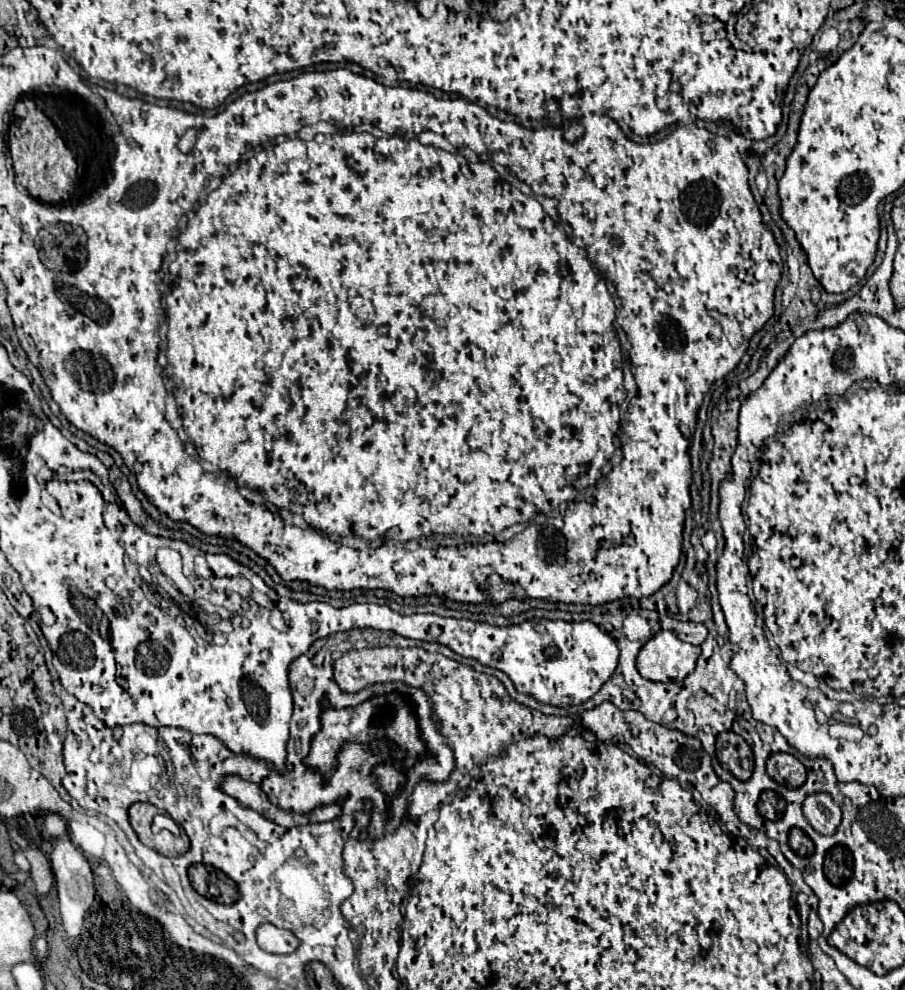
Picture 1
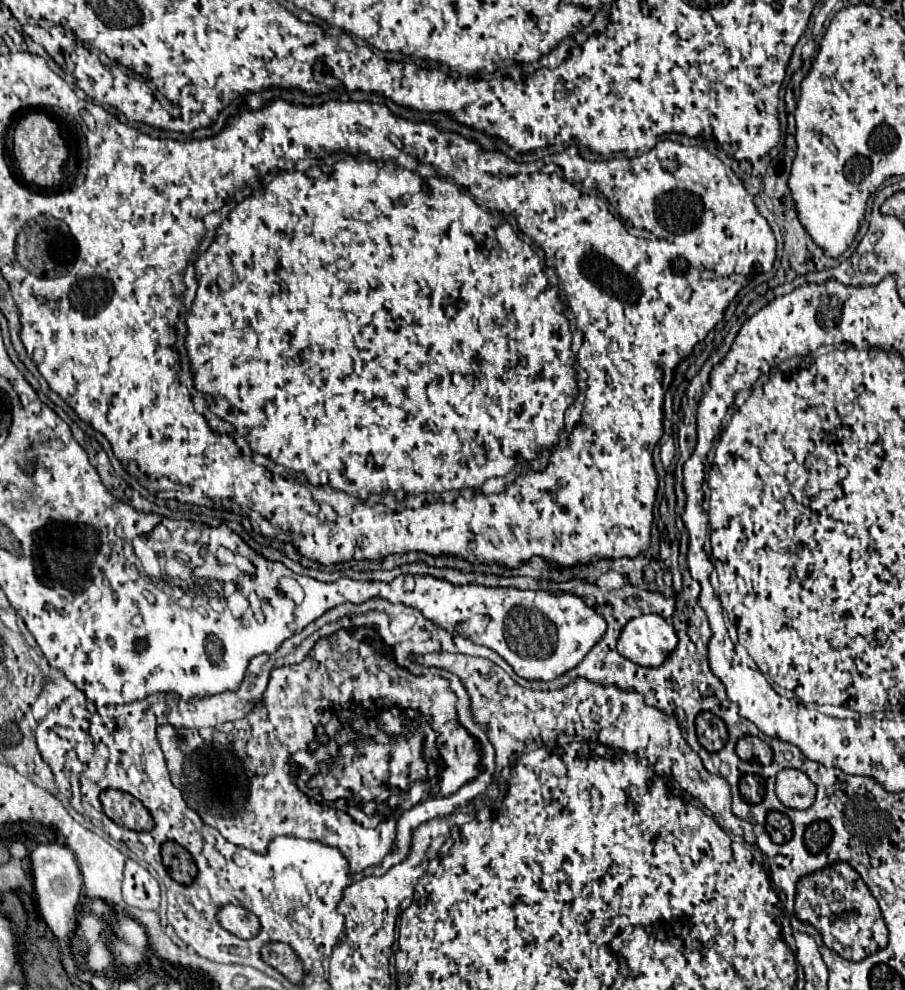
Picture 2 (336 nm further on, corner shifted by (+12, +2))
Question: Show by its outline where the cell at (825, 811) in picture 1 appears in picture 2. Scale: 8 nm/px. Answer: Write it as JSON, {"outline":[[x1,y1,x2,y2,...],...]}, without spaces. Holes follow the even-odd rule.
{"outline":[[782,769,776,775,776,795,790,809,808,809,816,797,816,785,798,769]]}

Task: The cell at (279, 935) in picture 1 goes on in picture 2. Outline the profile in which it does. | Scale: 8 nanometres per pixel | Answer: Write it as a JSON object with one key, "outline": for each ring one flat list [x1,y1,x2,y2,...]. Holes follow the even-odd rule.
{"outline":[[228,903,228,905,220,907,216,917,218,917,218,923,226,931,230,931,232,935,236,935,240,939,252,939,260,931,258,917,240,905]]}

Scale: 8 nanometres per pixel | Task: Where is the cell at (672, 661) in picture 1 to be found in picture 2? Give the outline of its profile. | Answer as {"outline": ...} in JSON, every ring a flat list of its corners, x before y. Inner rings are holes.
{"outline":[[648,613,630,619,618,639,618,653,642,667,658,667,674,651,678,637,660,615]]}

